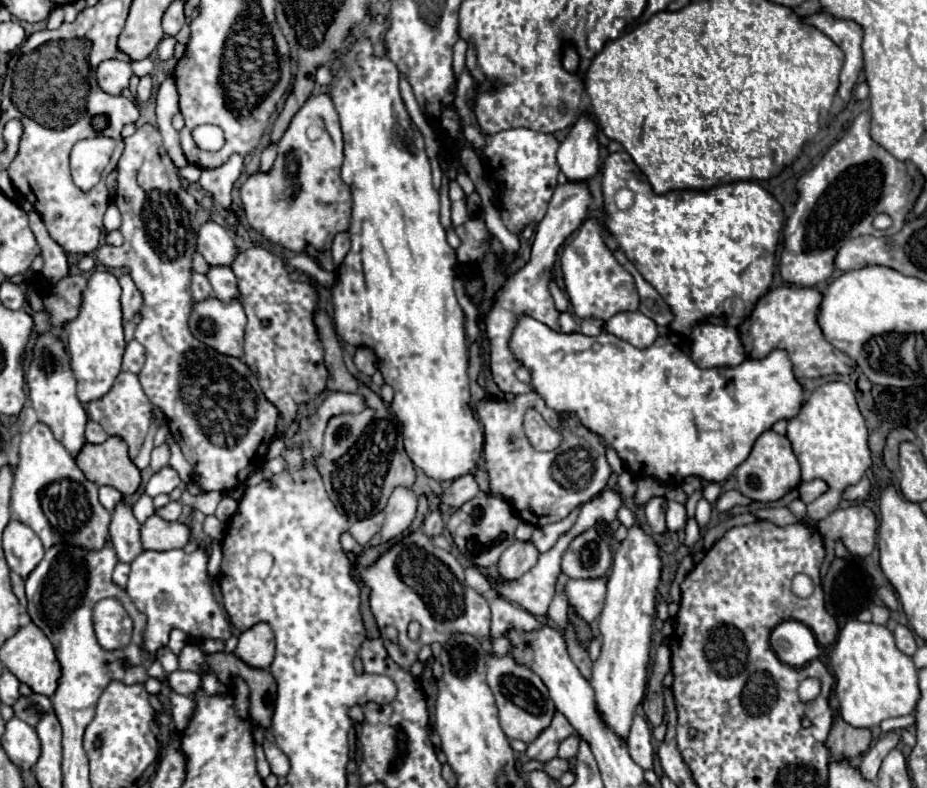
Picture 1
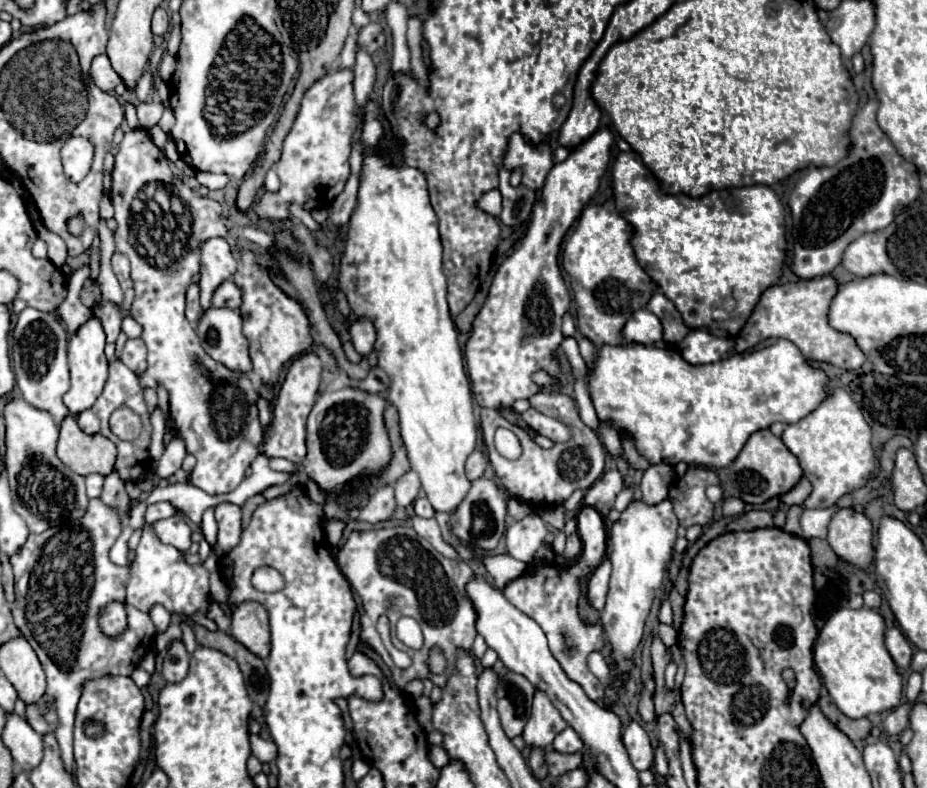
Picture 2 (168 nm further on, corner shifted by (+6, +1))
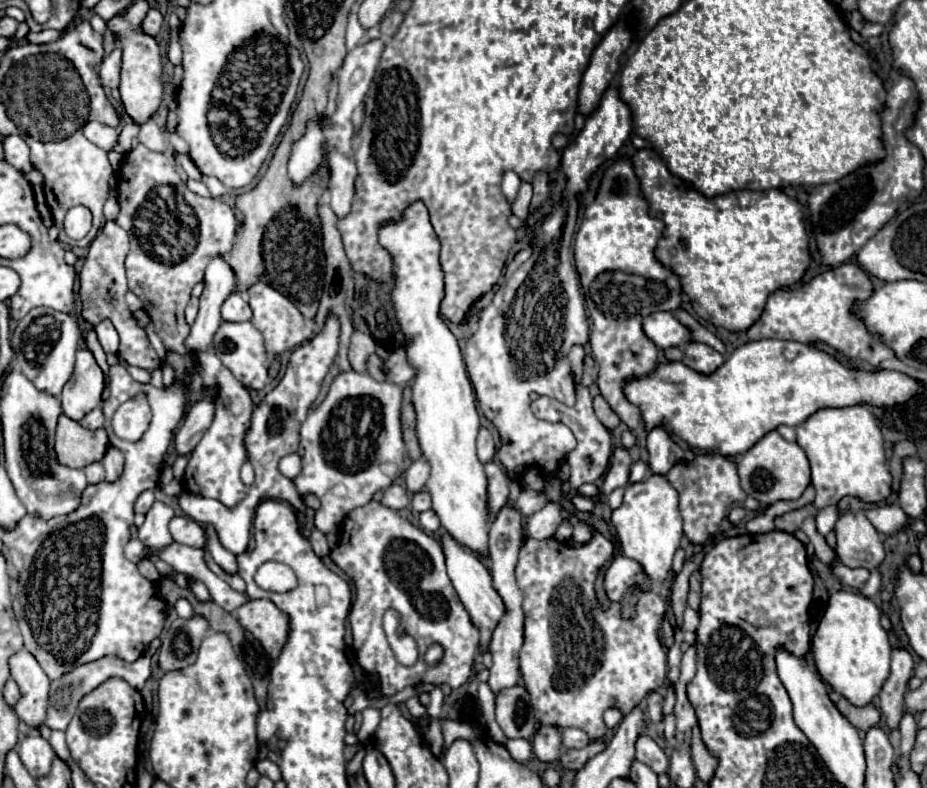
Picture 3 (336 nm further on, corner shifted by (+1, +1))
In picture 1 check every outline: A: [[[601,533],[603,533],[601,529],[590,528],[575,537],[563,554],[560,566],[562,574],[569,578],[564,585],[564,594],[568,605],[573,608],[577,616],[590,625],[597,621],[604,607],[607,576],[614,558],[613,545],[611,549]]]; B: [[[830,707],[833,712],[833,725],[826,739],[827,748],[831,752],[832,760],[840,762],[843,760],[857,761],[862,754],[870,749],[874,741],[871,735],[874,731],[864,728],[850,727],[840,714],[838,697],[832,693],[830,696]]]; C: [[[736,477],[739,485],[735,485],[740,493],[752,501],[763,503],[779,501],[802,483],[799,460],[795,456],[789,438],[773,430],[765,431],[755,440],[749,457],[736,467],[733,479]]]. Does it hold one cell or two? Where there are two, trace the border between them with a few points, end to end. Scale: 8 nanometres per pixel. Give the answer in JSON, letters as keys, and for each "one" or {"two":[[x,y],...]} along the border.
{"A":{"two":[[606,577],[587,578],[569,579]]},"B":"one","C":"one"}

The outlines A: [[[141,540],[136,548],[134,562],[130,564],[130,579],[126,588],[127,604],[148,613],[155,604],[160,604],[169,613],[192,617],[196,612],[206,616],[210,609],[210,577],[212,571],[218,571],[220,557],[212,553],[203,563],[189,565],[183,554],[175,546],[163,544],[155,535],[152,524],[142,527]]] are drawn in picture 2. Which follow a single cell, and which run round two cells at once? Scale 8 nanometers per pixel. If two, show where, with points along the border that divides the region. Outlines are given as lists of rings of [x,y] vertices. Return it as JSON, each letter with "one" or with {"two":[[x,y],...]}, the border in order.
{"A":"one"}

